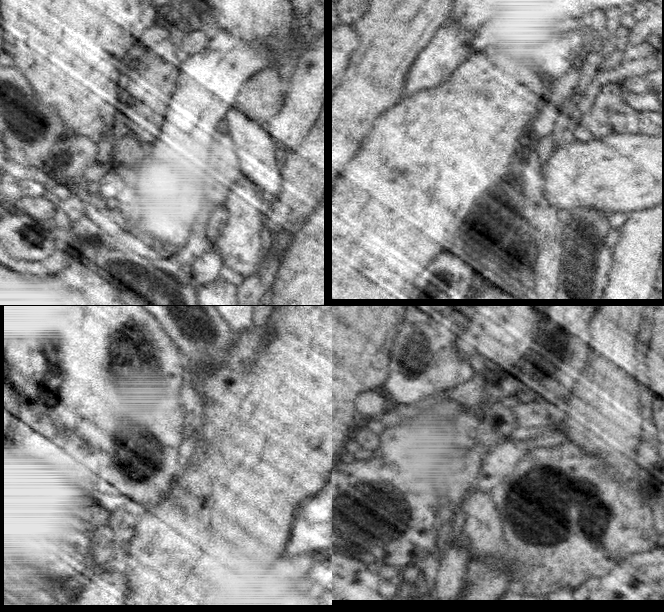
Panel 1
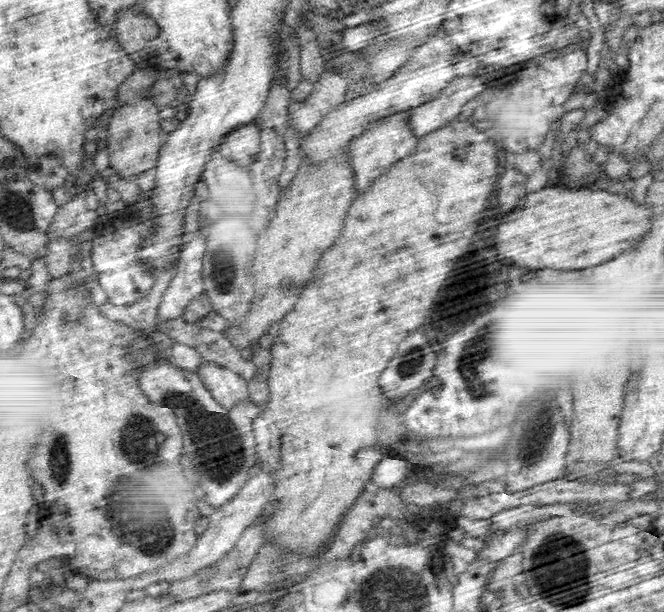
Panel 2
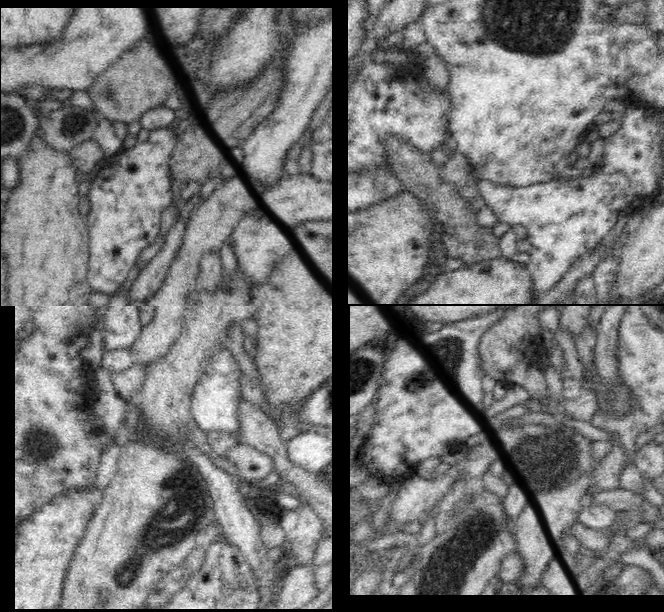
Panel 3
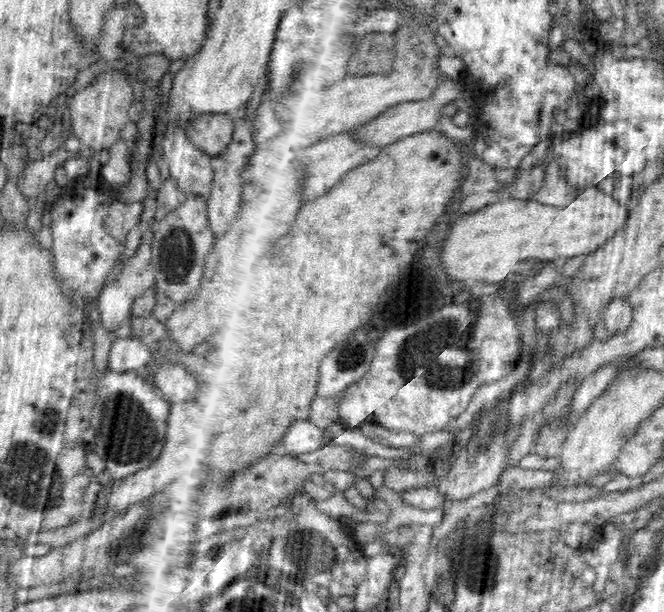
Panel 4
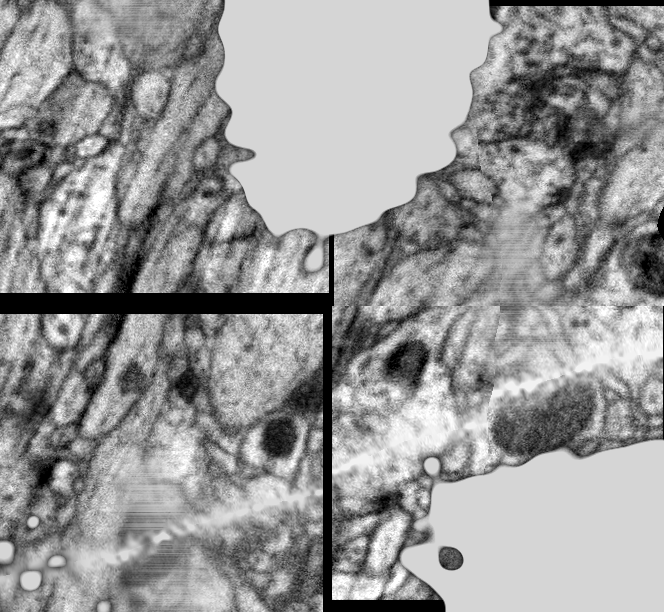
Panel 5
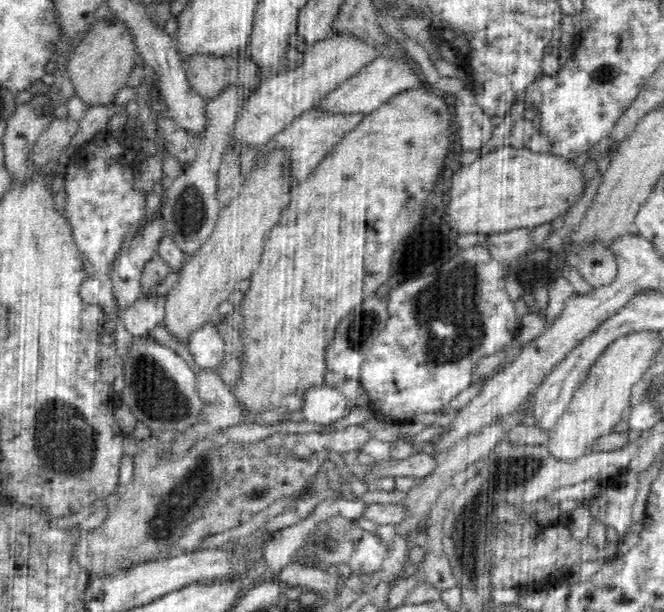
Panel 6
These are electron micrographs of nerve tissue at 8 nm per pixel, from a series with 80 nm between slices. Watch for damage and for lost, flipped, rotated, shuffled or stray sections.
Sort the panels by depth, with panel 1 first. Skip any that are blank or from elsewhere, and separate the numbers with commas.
1, 2, 4, 6, 3, 5

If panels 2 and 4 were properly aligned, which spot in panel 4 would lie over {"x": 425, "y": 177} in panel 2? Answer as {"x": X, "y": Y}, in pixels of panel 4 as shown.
{"x": 391, "y": 178}

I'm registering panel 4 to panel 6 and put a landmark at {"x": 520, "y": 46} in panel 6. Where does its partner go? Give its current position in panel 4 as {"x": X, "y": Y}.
{"x": 533, "y": 105}

